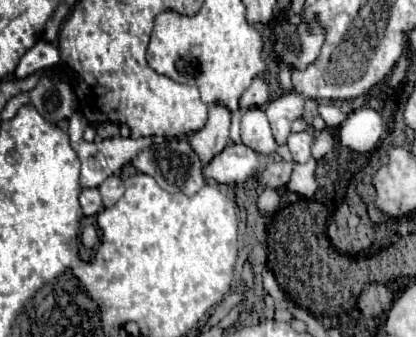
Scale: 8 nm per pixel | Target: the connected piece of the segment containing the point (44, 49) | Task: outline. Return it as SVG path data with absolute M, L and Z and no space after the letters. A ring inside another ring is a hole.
M40 39L18 63L16 67L16 77L28 77L34 75L40 69L50 69L50 67L58 67L60 65L60 55L54 43L48 43L44 39Z

